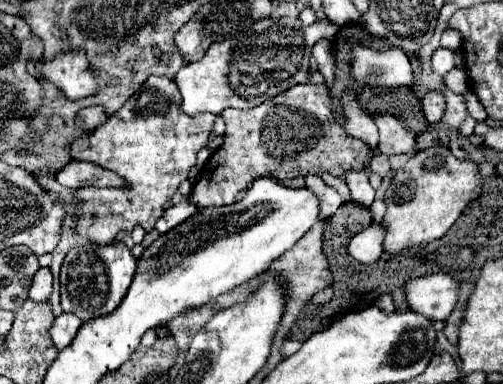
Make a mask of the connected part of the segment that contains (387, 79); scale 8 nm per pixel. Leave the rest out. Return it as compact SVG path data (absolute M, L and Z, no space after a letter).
M352 48L352 76L358 84L370 86L412 86L410 58L400 48L376 52L372 48Z

